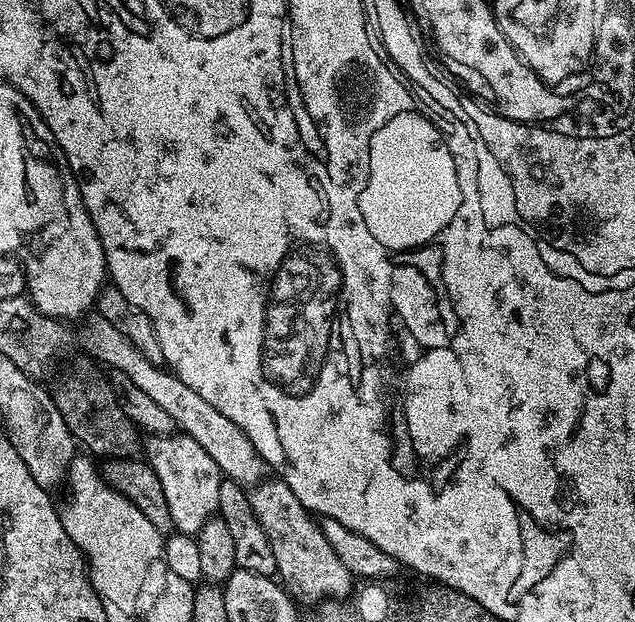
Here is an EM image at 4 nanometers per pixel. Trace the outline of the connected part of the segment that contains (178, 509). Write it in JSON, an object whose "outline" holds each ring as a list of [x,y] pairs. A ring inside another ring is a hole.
{"outline":[[[181,432],[154,436],[149,441],[145,443],[144,454],[148,465],[159,477],[175,527],[181,533],[197,536],[202,526],[218,514],[220,484],[224,481],[224,476],[216,460],[212,460],[212,456],[208,456],[208,452],[204,452],[204,448],[196,444],[196,440]]]}

